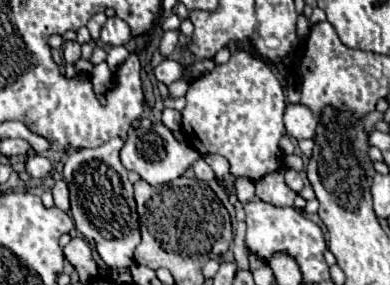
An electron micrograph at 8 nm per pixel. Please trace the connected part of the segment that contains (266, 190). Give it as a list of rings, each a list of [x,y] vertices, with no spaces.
[[[283,170],[271,172],[267,174],[263,180],[255,182],[255,190],[257,190],[257,198],[273,204],[273,206],[293,206],[295,200],[295,192],[291,192],[283,180]]]

